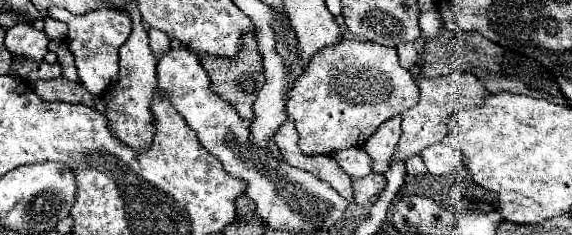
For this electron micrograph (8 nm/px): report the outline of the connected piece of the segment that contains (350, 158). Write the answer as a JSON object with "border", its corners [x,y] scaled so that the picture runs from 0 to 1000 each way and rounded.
{"border":[[[605,630],[598,647],[584,647],[580,672],[608,749],[647,740],[647,664],[633,630]]]}

